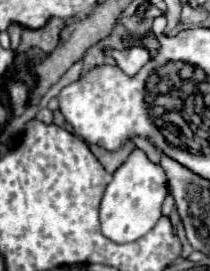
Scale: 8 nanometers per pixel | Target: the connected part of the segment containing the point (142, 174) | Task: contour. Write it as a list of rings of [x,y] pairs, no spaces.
[[[136,150],[128,160],[114,172],[112,182],[108,184],[102,202],[100,202],[100,224],[102,234],[116,244],[126,244],[142,238],[154,224],[160,220],[162,202],[168,196],[166,176],[158,164],[152,164],[142,150]]]

